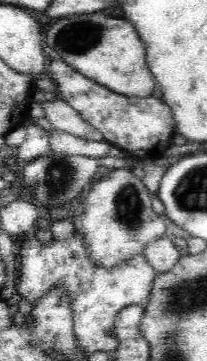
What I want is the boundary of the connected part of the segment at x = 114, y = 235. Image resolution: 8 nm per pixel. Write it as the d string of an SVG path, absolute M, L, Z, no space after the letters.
M113 169L89 186L85 210L75 218L75 230L87 230L91 242L91 258L102 267L111 267L120 260L144 252L147 243L165 237L165 222L153 210L152 197L145 183L129 169Z

